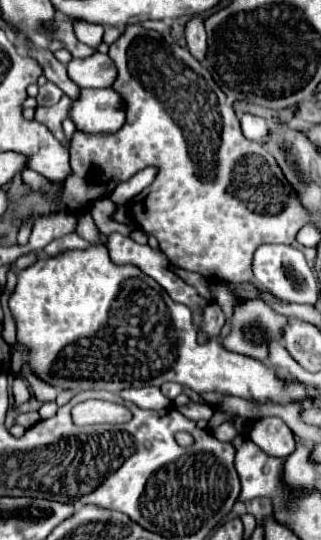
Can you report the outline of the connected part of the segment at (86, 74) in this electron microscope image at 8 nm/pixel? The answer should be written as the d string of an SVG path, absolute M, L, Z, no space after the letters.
M96 52L92 58L70 60L68 76L80 88L106 88L116 82L116 66L112 66L112 58Z

